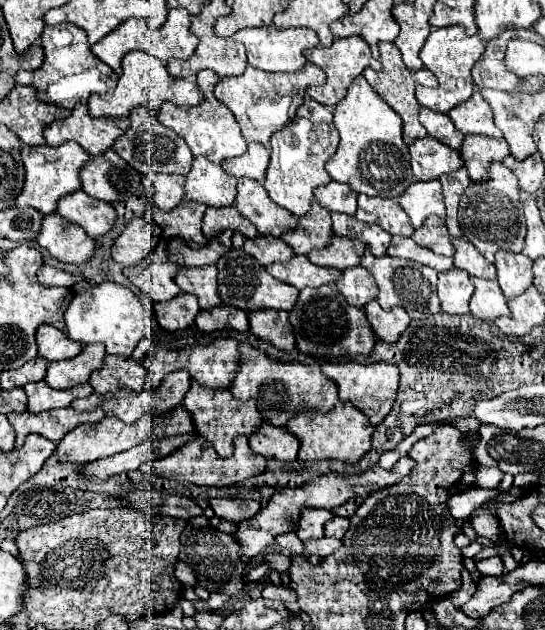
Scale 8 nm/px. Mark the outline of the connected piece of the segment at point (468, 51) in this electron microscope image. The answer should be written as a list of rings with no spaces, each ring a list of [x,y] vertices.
[[[455,24],[455,26],[447,26],[447,28],[433,28],[421,48],[421,60],[423,60],[425,68],[437,76],[439,86],[437,88],[417,86],[415,96],[417,96],[419,104],[427,106],[435,112],[447,114],[457,104],[469,100],[469,96],[473,94],[471,66],[481,58],[483,50],[485,50],[485,42],[481,42],[479,36],[467,36],[465,26]]]

